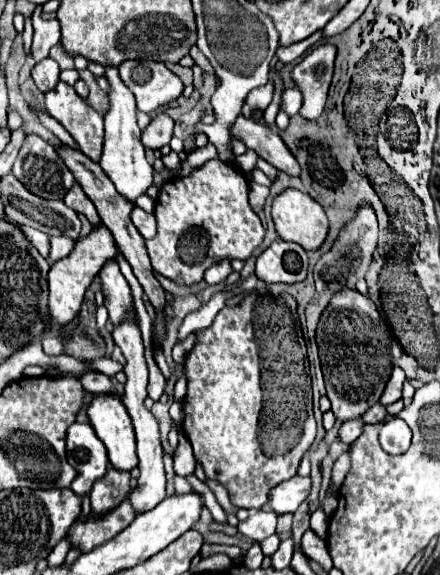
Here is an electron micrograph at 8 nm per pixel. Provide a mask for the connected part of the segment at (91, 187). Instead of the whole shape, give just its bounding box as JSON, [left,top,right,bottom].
[55,144,165,314]

